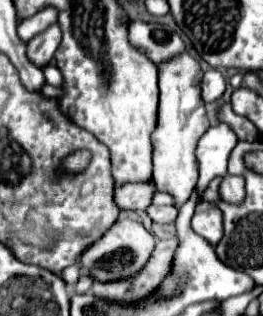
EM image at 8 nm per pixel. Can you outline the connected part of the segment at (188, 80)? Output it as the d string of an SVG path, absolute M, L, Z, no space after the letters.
M182 52L178 56L172 56L164 62L158 64L158 86L160 86L160 108L158 108L158 126L152 134L152 144L154 144L154 176L152 182L160 192L168 192L174 198L174 208L180 208L194 190L194 182L198 180L198 164L194 158L196 144L200 136L206 132L208 118L204 110L204 100L200 96L200 80L202 80L202 70L196 58L192 58L188 52Z

